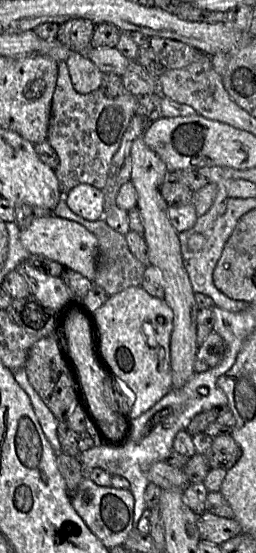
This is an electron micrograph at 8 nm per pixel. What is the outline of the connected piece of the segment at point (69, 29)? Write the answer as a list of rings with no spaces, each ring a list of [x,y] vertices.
[[[74,18],[59,25],[56,40],[70,50],[86,54],[96,25],[88,19]]]

